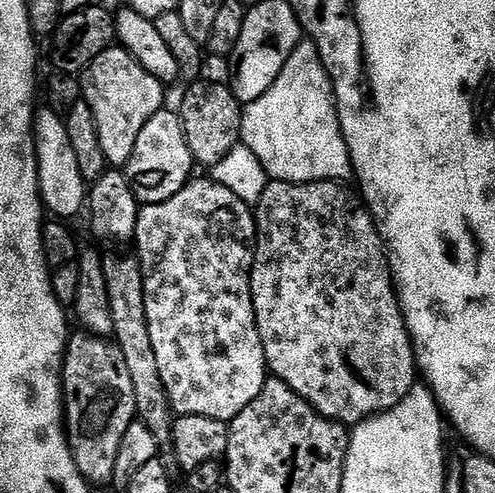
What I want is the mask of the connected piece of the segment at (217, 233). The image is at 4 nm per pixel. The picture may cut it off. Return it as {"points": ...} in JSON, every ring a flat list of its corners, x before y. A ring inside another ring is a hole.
{"points":[[206,178,202,184,190,182,183,190,179,190,179,194,167,198,167,202,147,204,138,211,132,243,137,244,135,263,141,270,147,330,151,334,151,350,155,354,155,366,159,366,159,378,163,382,163,390,169,399,170,409,177,416,202,416,203,418,215,418,228,422,234,420,243,410,247,410,247,406,251,406,251,402,255,402,255,398,259,398,259,394,263,390,267,379,267,369,253,313,253,295,249,289,249,274,253,266,251,241,254,236,254,213,237,197,233,196,231,190,227,190,222,184,209,178]]}

